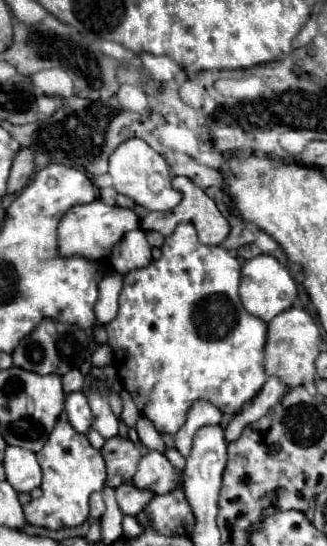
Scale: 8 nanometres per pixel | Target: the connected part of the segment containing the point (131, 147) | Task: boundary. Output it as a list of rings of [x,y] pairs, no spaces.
[[[130,138],[112,152],[108,174],[112,176],[114,188],[120,194],[132,198],[136,204],[144,206],[146,210],[164,212],[176,208],[178,202],[182,200],[182,194],[176,188],[172,188],[172,178],[166,160],[156,150],[152,150],[148,142],[142,138]]]

